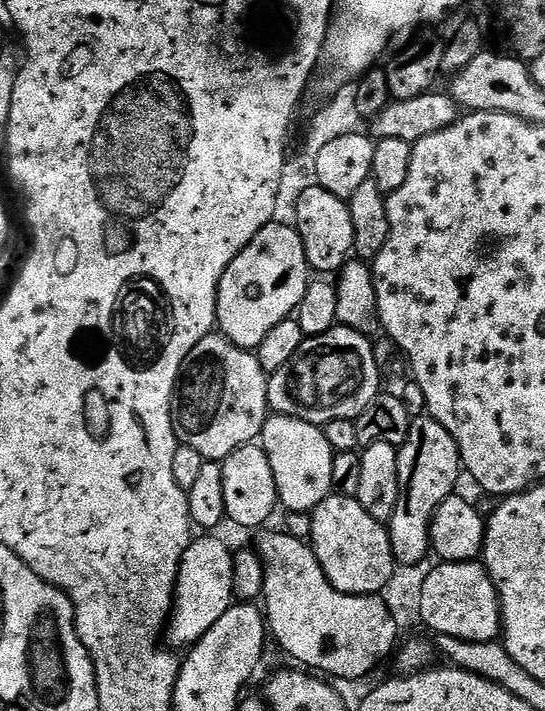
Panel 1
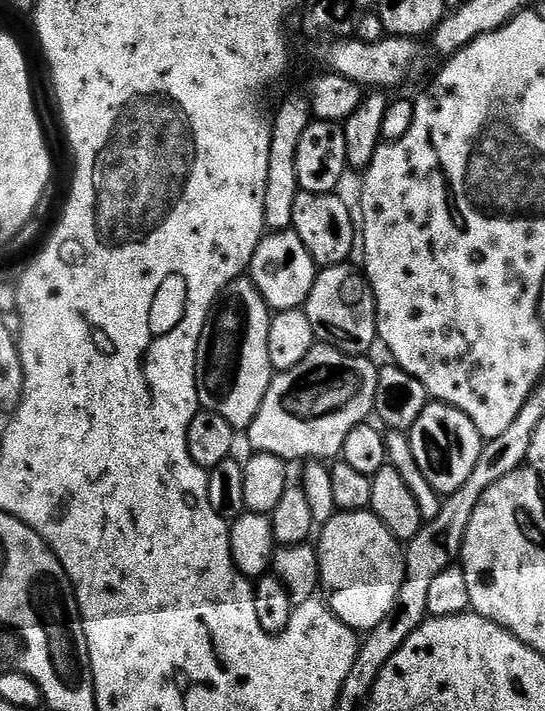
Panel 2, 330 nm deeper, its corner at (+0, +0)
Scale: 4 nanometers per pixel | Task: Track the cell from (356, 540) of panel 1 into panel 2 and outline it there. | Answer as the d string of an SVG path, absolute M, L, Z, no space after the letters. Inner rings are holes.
M372 510L341 511L323 525L322 532L324 532L324 537L320 540L318 553L321 559L323 579L326 584L328 580L328 588L332 591L330 607L338 619L346 622L346 626L355 628L357 633L369 634L397 611L400 591L407 578L405 549L402 547L401 541L392 535L392 531Z

